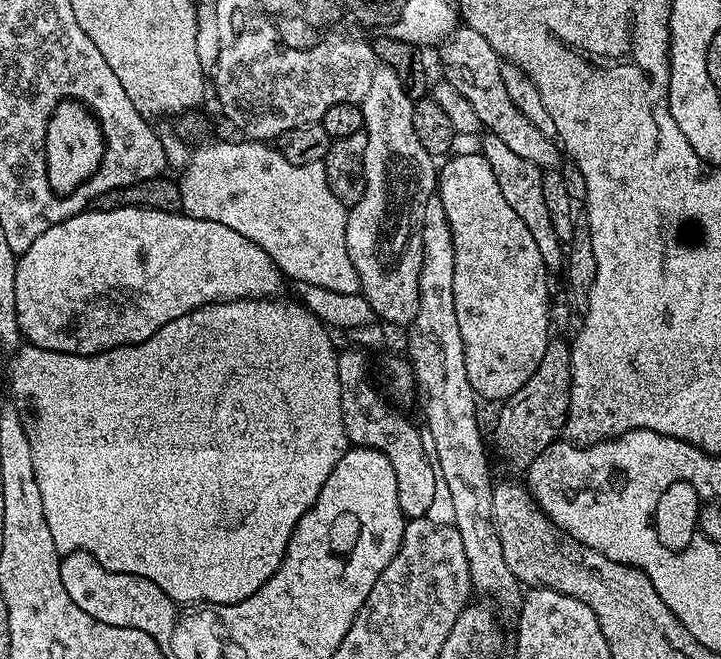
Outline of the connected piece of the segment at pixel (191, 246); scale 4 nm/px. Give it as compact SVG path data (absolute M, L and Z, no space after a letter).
M149 208L85 210L77 216L71 216L50 226L50 230L34 238L30 250L19 253L16 261L16 317L20 335L31 347L45 348L51 352L65 352L71 356L97 356L100 352L109 352L114 346L141 344L158 330L182 318L184 314L190 314L195 308L203 308L205 304L225 304L231 300L279 297L280 287L283 284L286 284L286 277L270 258L270 254L266 254L262 246L250 242L250 238L238 234L238 230L230 230L230 226L222 226L222 222L194 218L183 211L163 212Z

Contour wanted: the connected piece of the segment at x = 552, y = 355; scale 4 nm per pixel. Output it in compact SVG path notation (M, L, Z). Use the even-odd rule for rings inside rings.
M553 339L548 345L546 354L542 354L542 362L538 362L538 370L534 370L530 382L526 382L522 390L518 390L499 405L500 417L496 420L496 432L500 438L496 444L500 447L500 452L510 467L527 470L532 460L538 458L542 450L546 450L546 446L555 444L561 439L572 397L572 363L573 349L568 344L566 346L562 341Z

